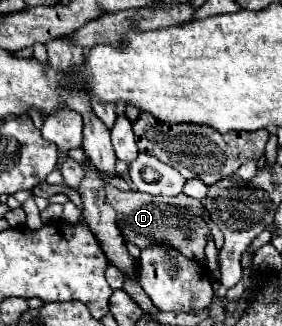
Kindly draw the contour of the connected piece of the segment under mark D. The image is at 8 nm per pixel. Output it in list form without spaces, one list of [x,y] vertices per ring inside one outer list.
[[[113,185],[105,187],[107,191],[107,203],[115,207],[117,211],[117,223],[127,243],[135,243],[139,249],[145,249],[151,243],[169,243],[175,249],[179,249],[187,259],[197,259],[199,263],[205,261],[205,243],[209,235],[209,227],[205,219],[201,217],[203,203],[199,199],[177,195],[177,197],[165,197],[165,195],[145,195],[139,191],[119,191]]]

